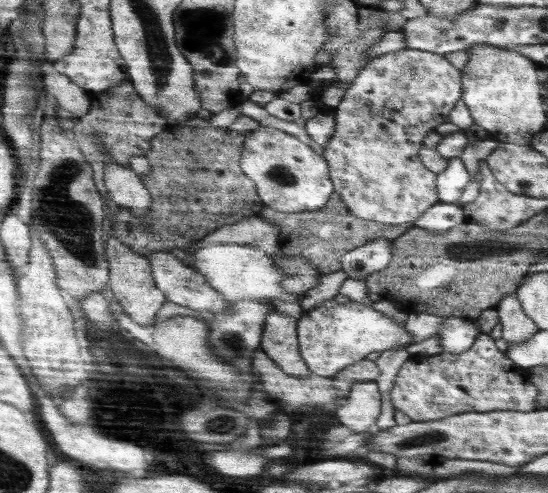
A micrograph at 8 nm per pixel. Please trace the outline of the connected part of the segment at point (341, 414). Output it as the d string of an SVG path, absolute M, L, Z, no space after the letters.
M375 380L355 382L350 396L337 409L337 419L350 430L368 431L374 428L381 412L380 390Z

